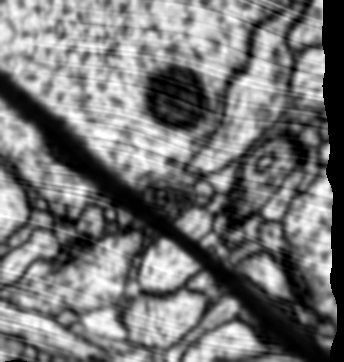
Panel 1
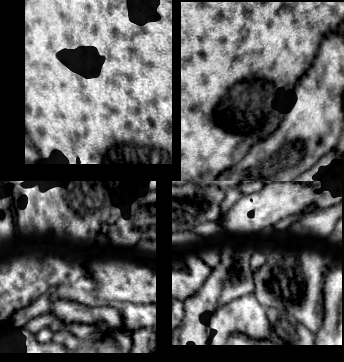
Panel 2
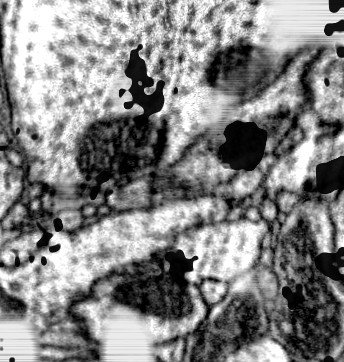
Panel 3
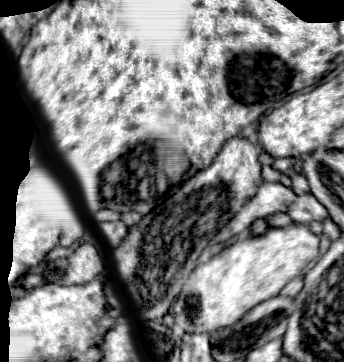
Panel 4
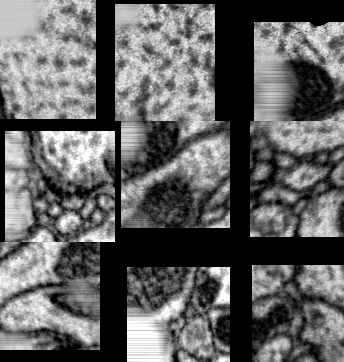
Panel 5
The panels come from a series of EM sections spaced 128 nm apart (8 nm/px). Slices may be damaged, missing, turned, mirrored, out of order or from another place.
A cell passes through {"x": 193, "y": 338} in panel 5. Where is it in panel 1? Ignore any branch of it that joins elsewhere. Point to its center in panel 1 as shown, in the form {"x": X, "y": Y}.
{"x": 205, "y": 281}

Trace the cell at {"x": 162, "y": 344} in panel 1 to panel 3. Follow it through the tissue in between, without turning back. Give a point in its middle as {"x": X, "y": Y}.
{"x": 142, "y": 311}

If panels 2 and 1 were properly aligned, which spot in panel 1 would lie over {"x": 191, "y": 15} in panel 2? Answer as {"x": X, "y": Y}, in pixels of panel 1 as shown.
{"x": 104, "y": 6}

